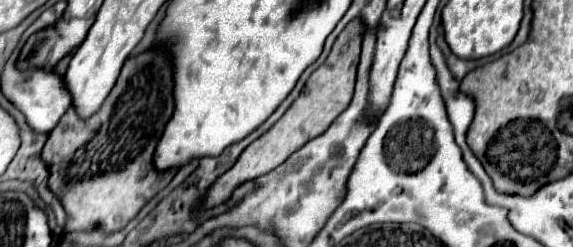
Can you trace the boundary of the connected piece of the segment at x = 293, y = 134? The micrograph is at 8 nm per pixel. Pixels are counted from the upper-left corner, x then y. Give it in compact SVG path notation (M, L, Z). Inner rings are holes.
M357 19L353 25L349 25L333 43L333 49L325 63L313 71L313 75L307 79L305 87L301 89L301 95L293 101L293 105L285 111L285 115L259 139L255 139L237 159L237 163L221 175L215 185L207 191L207 201L203 205L215 207L229 199L233 189L245 181L257 179L269 171L273 171L277 165L281 165L291 153L301 149L307 141L315 139L321 135L329 125L347 109L353 97L353 87L355 87L355 75L357 75L357 63L359 63L359 53L361 53L361 41L363 41L365 25L361 19Z

